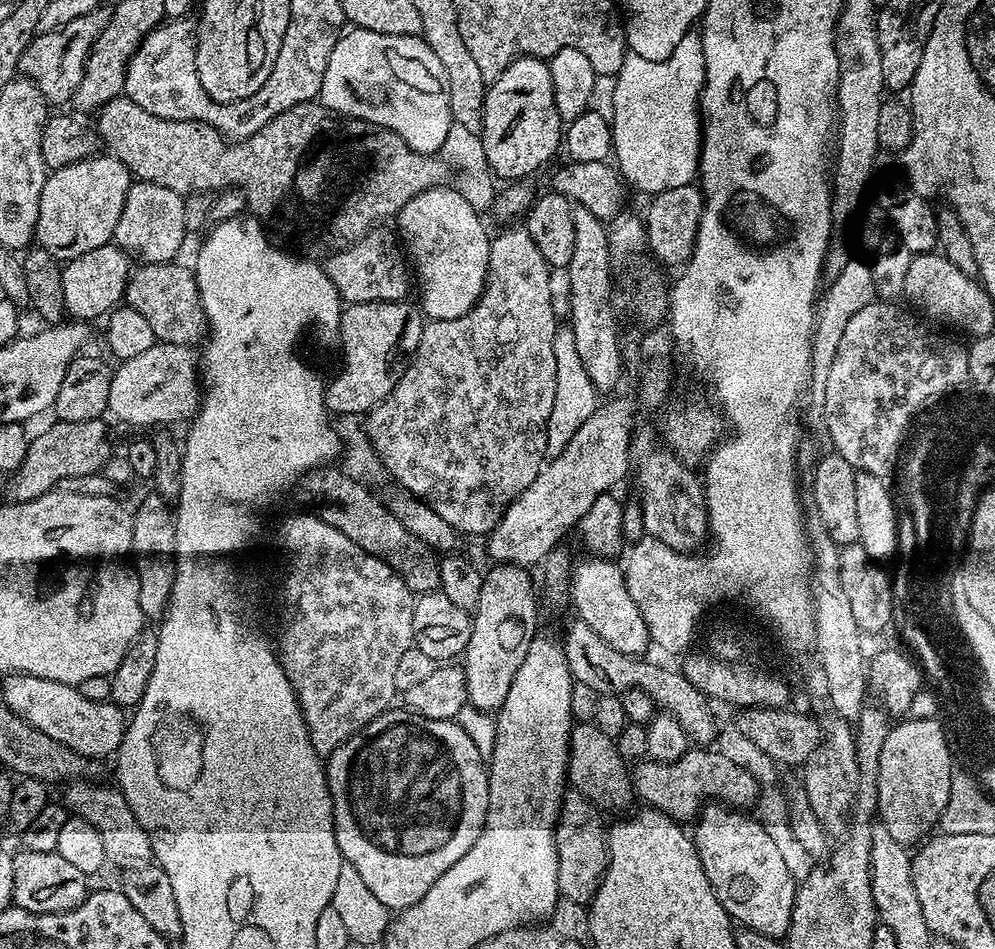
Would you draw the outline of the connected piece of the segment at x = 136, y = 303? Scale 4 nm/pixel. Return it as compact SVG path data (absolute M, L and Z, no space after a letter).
M141 263L140 268L133 267L126 285L126 304L138 310L138 314L143 314L146 322L150 322L157 341L196 346L208 331L208 319L200 305L195 271L189 265L187 268L180 263Z

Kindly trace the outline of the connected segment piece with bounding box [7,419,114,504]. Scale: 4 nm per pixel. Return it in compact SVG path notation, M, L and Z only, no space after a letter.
M103 419L87 420L86 422L66 422L56 420L52 422L45 432L40 432L31 437L26 450L26 458L22 458L22 466L11 477L8 484L7 499L14 504L30 502L34 498L44 496L59 485L62 478L74 478L74 474L94 474L101 471L104 464L114 455L112 444L108 441L108 428Z

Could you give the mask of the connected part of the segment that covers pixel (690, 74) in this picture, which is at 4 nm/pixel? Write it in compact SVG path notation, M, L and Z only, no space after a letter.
M693 30L687 32L674 46L674 54L662 62L650 62L638 54L629 52L628 56L622 62L622 70L616 73L617 86L613 94L613 118L610 121L612 125L612 151L614 153L615 163L618 165L618 171L629 185L632 184L640 192L655 194L662 190L674 190L674 186L686 186L697 179L700 171L700 146L702 143L702 109L700 106L700 93L704 90L704 55L702 54L702 42L700 41L699 31Z

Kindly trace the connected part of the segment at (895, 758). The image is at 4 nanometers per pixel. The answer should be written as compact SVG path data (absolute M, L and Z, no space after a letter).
M904 718L897 724L900 724L897 728L896 725L889 727L888 737L882 746L880 774L876 781L880 795L878 818L896 842L905 846L916 846L939 825L942 810L946 810L946 802L950 798L950 782L954 775L954 769L952 769L954 755L939 719L914 720Z

